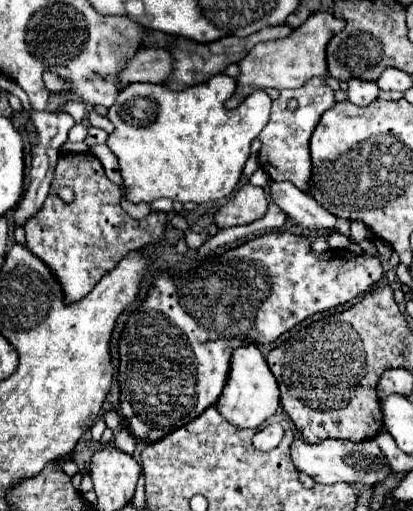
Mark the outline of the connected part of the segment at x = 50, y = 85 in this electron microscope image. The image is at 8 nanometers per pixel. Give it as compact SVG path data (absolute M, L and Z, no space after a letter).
M46 71L44 73L44 87L46 87L46 91L60 95L60 93L70 91L72 83L66 81L66 79L62 79L62 77L58 77L58 75L54 75L54 73L50 73L50 71Z

